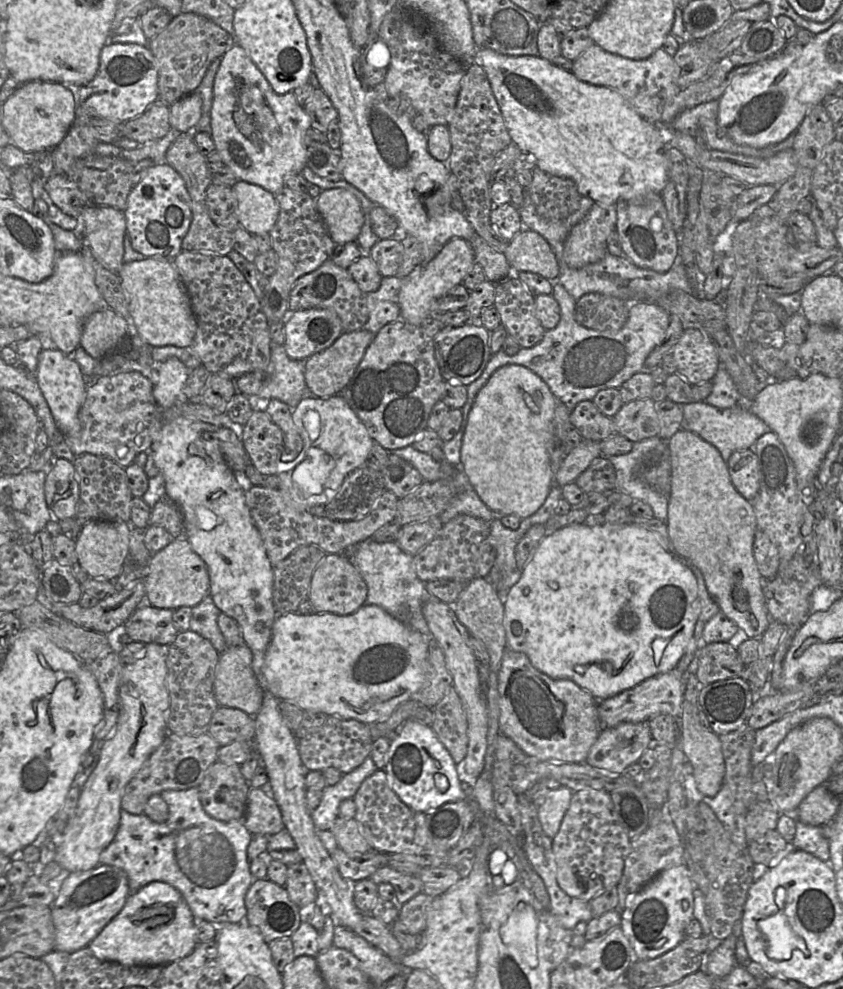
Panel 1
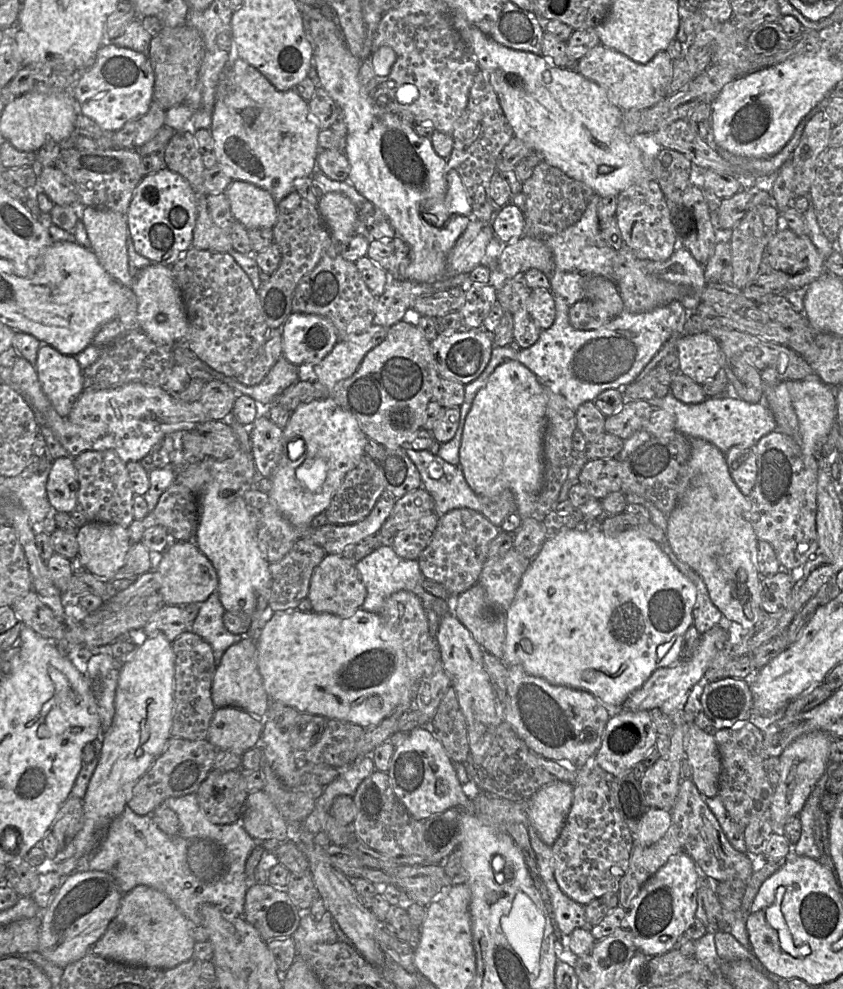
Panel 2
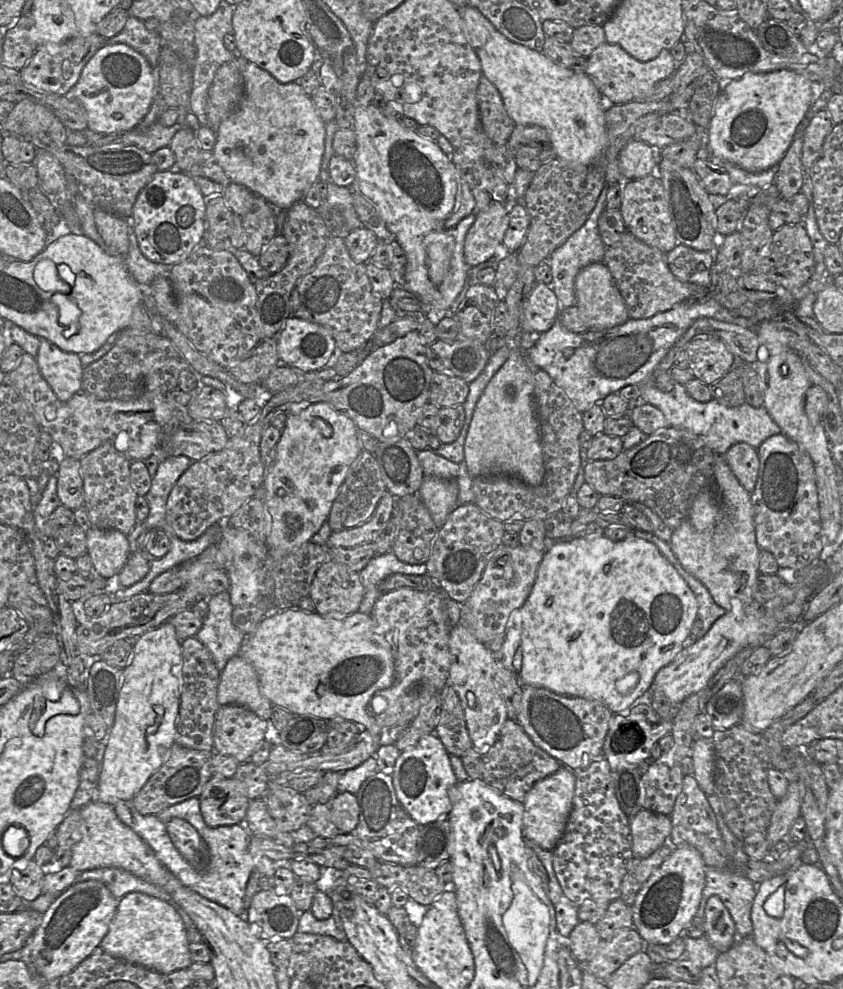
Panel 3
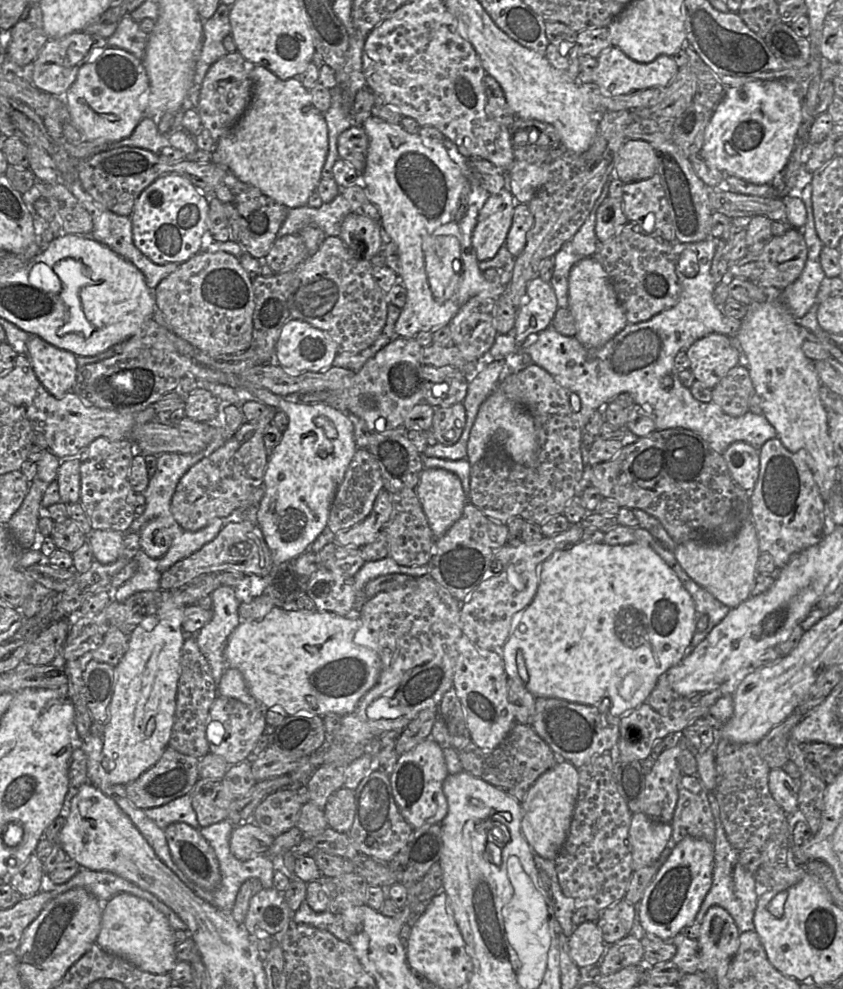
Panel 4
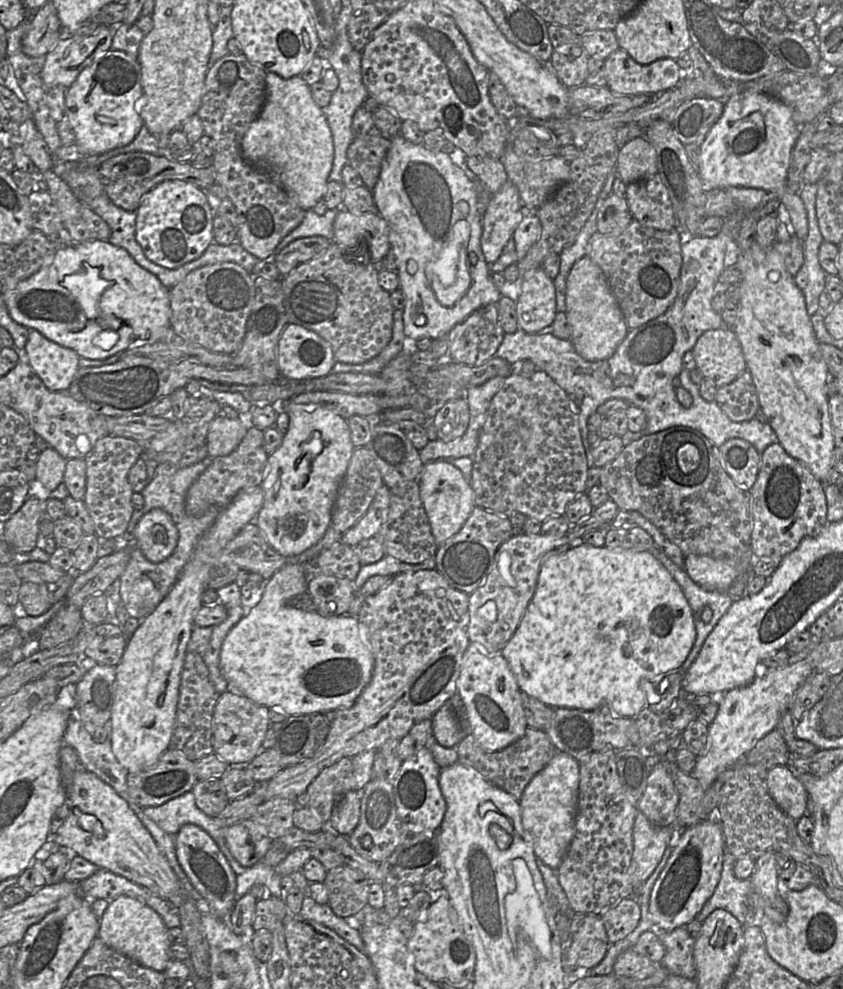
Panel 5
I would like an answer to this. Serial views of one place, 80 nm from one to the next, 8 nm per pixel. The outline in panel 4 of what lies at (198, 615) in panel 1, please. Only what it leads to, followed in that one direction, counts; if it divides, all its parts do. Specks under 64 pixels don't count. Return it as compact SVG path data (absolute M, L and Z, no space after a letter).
M220 586L210 595L212 618L195 639L218 684L227 668L224 650L228 637L240 623L238 608L241 603L235 597L235 589L230 586Z

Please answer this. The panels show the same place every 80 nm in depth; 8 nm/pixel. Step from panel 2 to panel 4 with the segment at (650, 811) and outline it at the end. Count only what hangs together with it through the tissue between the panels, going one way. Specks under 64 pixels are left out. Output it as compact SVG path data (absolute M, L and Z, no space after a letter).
M641 811L633 813L629 828L633 871L657 862L671 835L670 823L654 821Z

